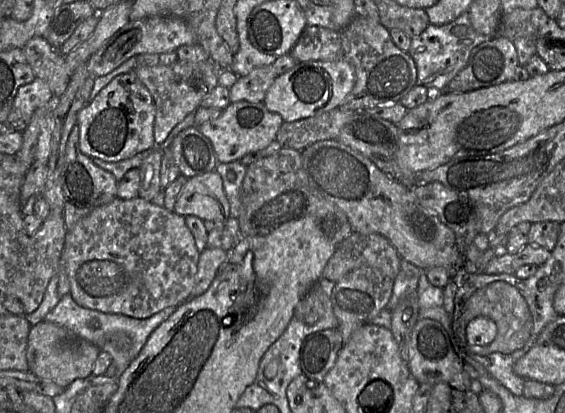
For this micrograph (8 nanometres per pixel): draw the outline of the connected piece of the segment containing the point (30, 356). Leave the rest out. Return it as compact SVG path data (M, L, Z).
M42 321L31 327L27 341L26 358L29 371L44 380L66 388L74 380L86 378L92 374L100 351L101 349L97 345L73 336L65 327Z

